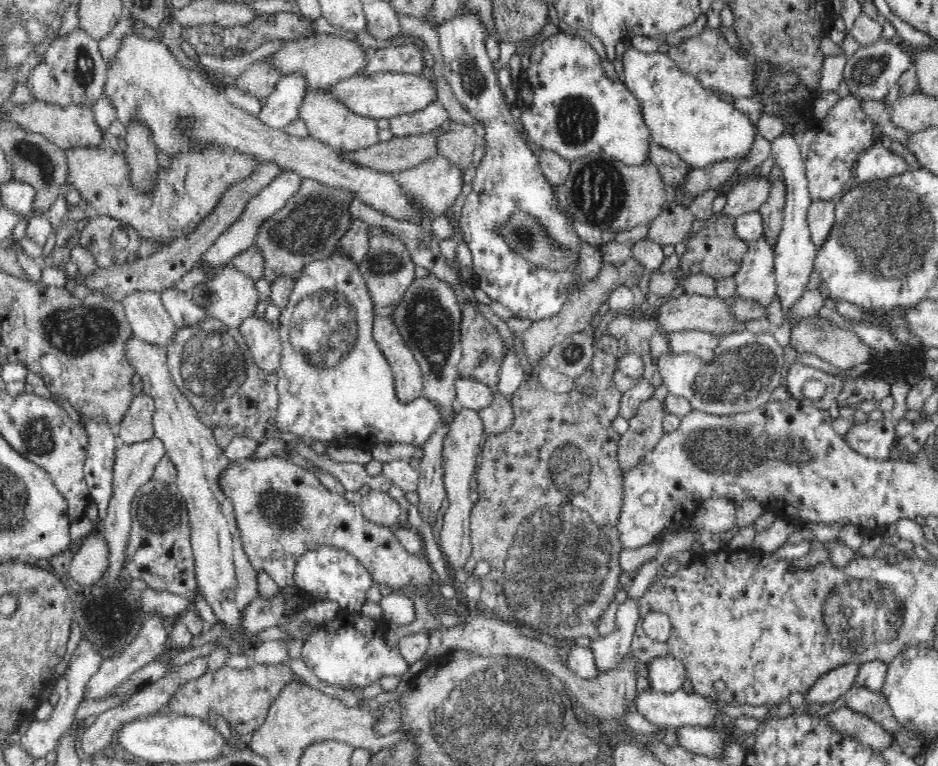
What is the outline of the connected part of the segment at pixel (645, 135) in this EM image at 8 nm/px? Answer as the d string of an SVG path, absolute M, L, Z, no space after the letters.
M558 32L536 46L530 54L526 82L520 88L518 105L521 116L519 128L526 141L536 150L554 151L570 162L581 159L589 152L614 157L627 165L649 162L651 134L643 119L641 104L622 79L614 80L604 73L602 60L596 50L578 36Z

